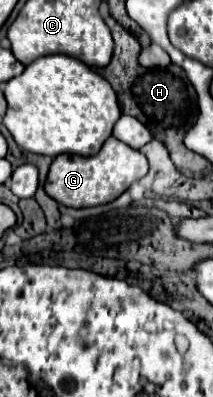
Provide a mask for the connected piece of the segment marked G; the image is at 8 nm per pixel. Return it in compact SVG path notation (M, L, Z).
M110 137L102 149L92 157L80 157L62 153L56 157L50 165L50 173L46 179L46 193L56 199L60 205L66 207L96 207L114 201L120 197L134 181L140 181L148 173L148 161L144 155L126 143L118 141L116 137Z

